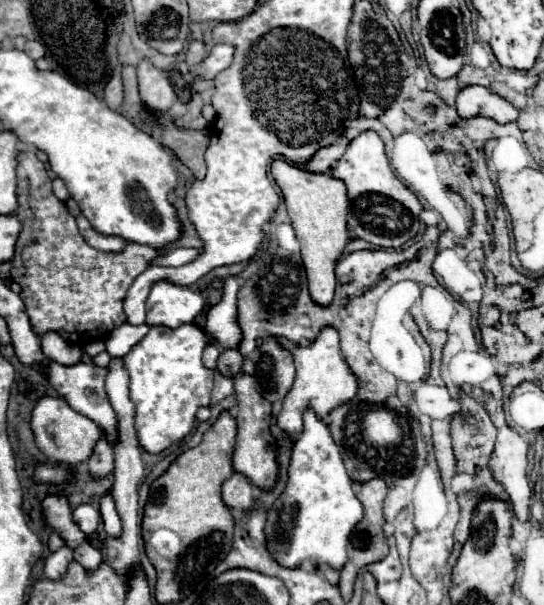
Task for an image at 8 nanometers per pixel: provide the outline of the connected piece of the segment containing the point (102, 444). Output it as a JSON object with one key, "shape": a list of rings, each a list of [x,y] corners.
{"shape":[[[104,437],[96,443],[94,453],[88,459],[88,471],[94,479],[102,479],[110,471],[114,471],[114,451]]]}

